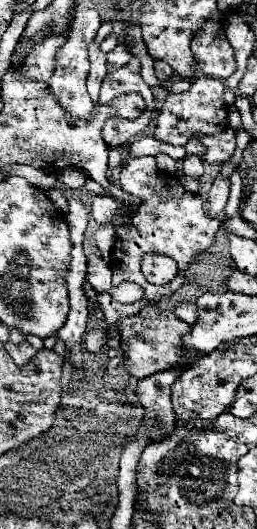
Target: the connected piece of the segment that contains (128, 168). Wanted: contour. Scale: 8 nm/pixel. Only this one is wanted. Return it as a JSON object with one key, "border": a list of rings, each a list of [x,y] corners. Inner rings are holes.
{"border":[[[126,157],[122,167],[120,167],[120,177],[118,177],[120,187],[142,199],[142,203],[138,207],[132,207],[132,211],[124,211],[122,215],[130,215],[130,225],[122,227],[120,219],[114,221],[116,225],[116,242],[112,257],[116,258],[112,263],[113,268],[113,284],[118,285],[122,281],[132,281],[138,283],[144,289],[144,297],[136,303],[128,303],[122,305],[116,299],[112,299],[110,293],[100,293],[98,295],[98,303],[104,309],[104,317],[108,323],[108,329],[116,329],[118,319],[136,315],[144,305],[148,305],[150,301],[160,301],[162,297],[174,293],[182,283],[184,283],[184,275],[186,275],[186,267],[190,263],[190,259],[194,259],[196,253],[208,249],[214,243],[216,231],[220,229],[218,221],[212,221],[206,217],[204,209],[202,209],[202,199],[200,195],[190,195],[182,189],[180,181],[174,175],[168,175],[164,171],[160,171],[156,167],[154,157]],[[152,251],[160,251],[162,255],[172,257],[178,263],[178,275],[166,283],[166,285],[150,285],[146,281],[146,277],[142,275],[142,261],[148,253]],[[129,270],[129,271],[126,271]]]}

